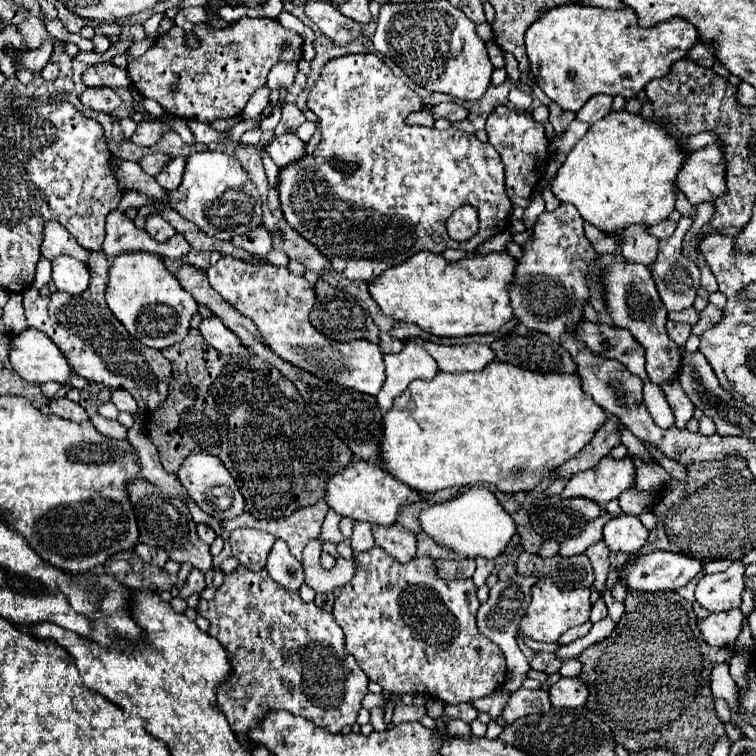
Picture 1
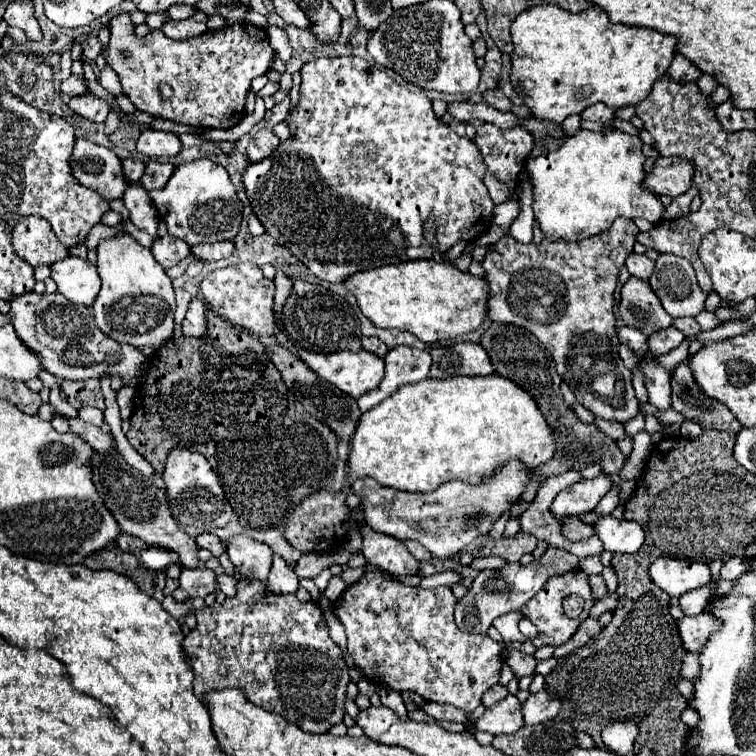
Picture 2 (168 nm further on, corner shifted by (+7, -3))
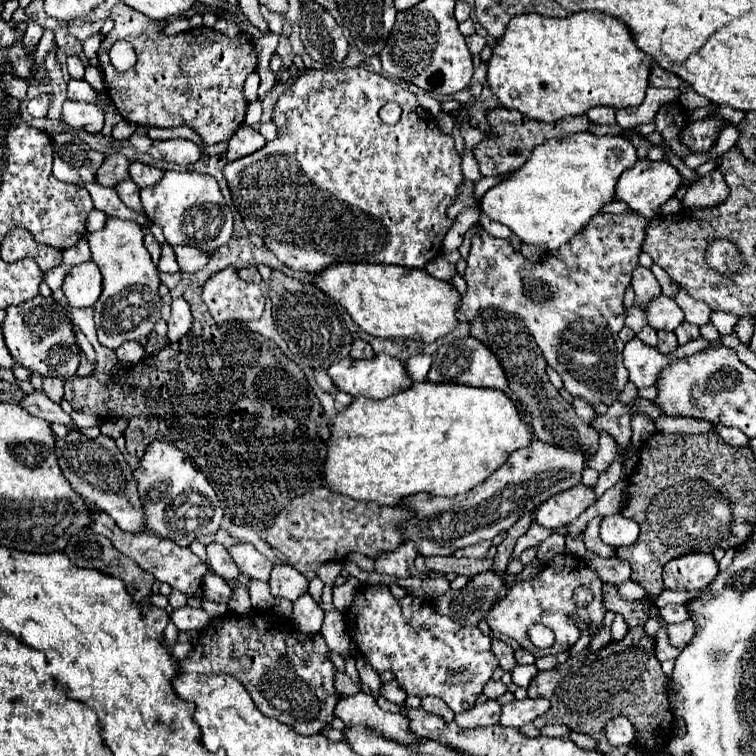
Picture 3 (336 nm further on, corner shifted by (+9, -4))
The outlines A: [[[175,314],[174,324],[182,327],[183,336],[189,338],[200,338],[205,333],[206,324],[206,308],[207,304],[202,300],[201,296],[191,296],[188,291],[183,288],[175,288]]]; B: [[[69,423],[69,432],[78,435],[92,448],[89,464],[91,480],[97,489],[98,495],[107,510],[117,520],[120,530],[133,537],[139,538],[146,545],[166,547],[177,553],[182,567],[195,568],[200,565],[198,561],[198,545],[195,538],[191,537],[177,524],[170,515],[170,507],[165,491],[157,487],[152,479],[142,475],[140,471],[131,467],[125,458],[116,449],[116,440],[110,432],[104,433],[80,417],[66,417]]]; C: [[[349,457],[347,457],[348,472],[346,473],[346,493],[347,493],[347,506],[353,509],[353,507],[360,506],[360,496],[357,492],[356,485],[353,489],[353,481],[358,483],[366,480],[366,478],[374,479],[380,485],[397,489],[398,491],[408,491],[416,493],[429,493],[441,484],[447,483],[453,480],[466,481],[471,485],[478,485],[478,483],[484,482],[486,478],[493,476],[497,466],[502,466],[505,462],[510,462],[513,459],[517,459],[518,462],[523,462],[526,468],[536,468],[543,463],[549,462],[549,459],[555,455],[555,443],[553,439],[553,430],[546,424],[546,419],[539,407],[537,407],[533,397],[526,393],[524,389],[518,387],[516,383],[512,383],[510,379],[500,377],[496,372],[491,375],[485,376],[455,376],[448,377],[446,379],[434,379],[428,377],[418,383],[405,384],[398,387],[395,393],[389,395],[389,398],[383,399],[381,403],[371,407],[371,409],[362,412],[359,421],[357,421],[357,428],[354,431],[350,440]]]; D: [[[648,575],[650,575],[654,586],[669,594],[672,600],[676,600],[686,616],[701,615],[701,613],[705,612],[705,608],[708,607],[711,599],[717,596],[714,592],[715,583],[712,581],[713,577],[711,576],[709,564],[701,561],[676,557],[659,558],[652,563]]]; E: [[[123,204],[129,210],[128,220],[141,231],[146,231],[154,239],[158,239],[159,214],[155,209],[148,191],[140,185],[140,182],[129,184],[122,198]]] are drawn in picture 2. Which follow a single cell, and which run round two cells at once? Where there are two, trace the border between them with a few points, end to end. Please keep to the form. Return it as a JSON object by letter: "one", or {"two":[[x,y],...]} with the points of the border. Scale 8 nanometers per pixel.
{"A":{"two":[[192,296],[188,301],[188,306],[180,324]]},"B":{"two":[[115,446],[105,454],[95,449],[92,450]]},"C":"one","D":{"two":[[712,581],[693,590],[688,590],[676,600]]},"E":"one"}

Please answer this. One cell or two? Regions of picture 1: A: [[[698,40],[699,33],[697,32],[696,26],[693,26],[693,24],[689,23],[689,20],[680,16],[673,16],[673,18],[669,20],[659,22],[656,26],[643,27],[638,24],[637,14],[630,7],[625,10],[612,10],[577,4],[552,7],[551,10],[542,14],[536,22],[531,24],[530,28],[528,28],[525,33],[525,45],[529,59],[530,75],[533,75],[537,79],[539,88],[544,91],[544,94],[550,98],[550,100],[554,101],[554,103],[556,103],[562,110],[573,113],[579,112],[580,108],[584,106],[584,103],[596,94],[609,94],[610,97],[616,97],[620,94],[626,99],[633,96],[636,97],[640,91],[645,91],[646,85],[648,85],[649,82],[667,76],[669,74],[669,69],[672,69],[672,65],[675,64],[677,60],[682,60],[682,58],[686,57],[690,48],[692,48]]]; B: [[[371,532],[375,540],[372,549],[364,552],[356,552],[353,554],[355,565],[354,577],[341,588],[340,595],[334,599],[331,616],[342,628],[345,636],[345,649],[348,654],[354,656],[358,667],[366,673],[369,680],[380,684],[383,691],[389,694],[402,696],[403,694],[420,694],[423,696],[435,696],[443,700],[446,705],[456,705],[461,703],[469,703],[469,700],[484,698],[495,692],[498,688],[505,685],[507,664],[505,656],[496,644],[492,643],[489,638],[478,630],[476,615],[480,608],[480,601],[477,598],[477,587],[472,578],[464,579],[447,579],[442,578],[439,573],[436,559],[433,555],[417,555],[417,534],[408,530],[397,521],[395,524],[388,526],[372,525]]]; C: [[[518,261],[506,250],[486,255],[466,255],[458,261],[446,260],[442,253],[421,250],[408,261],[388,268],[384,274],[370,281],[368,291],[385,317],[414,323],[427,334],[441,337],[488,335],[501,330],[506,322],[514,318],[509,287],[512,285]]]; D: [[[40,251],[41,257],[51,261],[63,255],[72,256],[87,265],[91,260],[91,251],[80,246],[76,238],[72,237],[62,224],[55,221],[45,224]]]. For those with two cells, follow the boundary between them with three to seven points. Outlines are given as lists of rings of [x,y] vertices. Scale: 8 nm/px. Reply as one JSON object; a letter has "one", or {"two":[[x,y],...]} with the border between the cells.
{"A":"one","B":{"two":[[375,545],[381,547],[389,555],[401,562],[407,562],[416,555]]},"C":"one","D":"one"}

